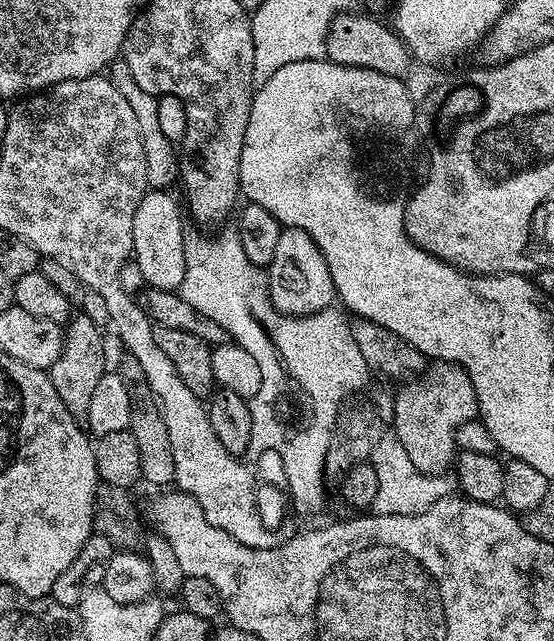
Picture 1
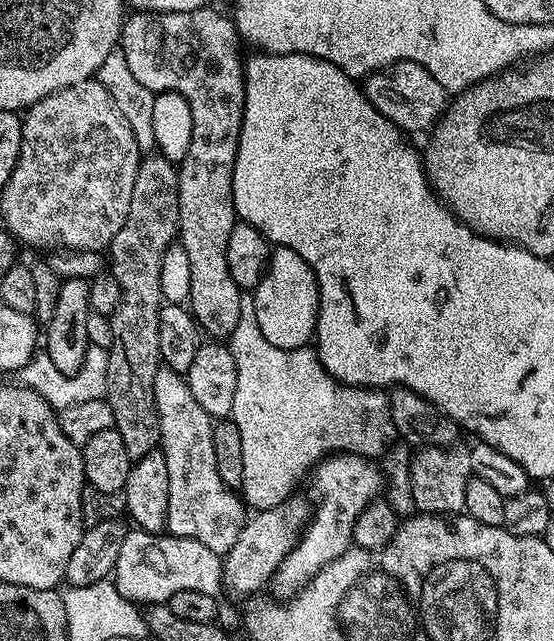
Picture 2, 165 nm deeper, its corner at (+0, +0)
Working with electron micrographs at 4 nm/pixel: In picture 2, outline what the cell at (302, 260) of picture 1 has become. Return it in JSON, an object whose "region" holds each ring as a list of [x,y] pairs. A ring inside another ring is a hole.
{"region":[[[279,246],[271,249],[264,277],[254,289],[251,301],[258,328],[271,345],[298,349],[313,341],[320,314],[320,291],[314,270],[294,250]]]}

